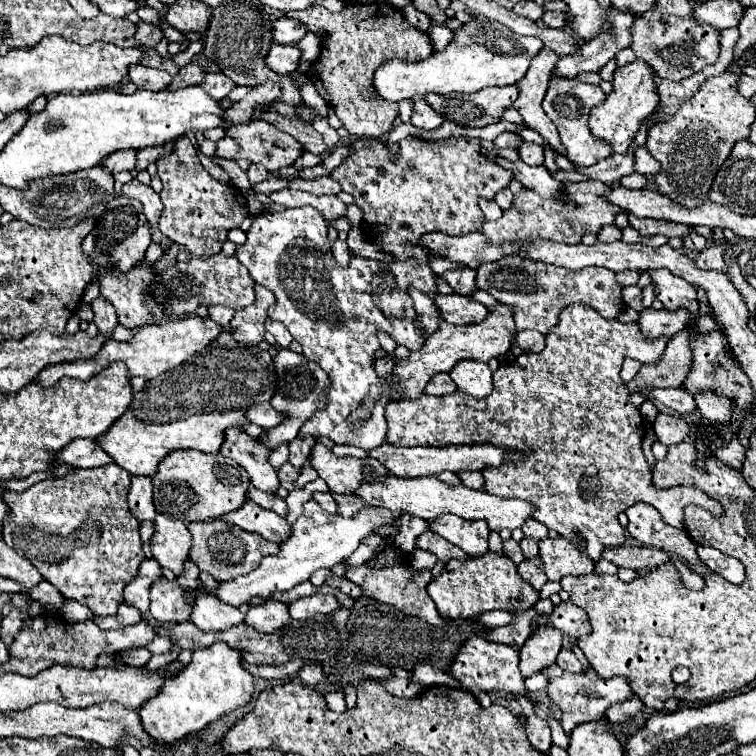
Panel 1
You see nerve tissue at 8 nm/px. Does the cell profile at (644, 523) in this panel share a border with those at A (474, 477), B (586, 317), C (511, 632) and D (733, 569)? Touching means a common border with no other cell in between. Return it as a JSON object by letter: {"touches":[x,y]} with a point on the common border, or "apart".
{"A":"apart","B":{"touches":[657,510]},"C":"apart","D":{"touches":[700,558]}}

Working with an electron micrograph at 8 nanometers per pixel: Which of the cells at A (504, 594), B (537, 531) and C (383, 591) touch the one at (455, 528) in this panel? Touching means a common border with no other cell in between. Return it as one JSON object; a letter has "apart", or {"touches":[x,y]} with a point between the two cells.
{"A":{"touches":[479,556]},"B":"apart","C":"apart"}

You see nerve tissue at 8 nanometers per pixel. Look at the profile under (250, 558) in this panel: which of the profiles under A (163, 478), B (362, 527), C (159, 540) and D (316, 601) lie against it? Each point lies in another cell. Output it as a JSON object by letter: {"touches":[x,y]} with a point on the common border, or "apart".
{"A":{"touches":[204,520]},"B":{"touches":[254,568]},"C":{"touches":[191,541]},"D":"apart"}

